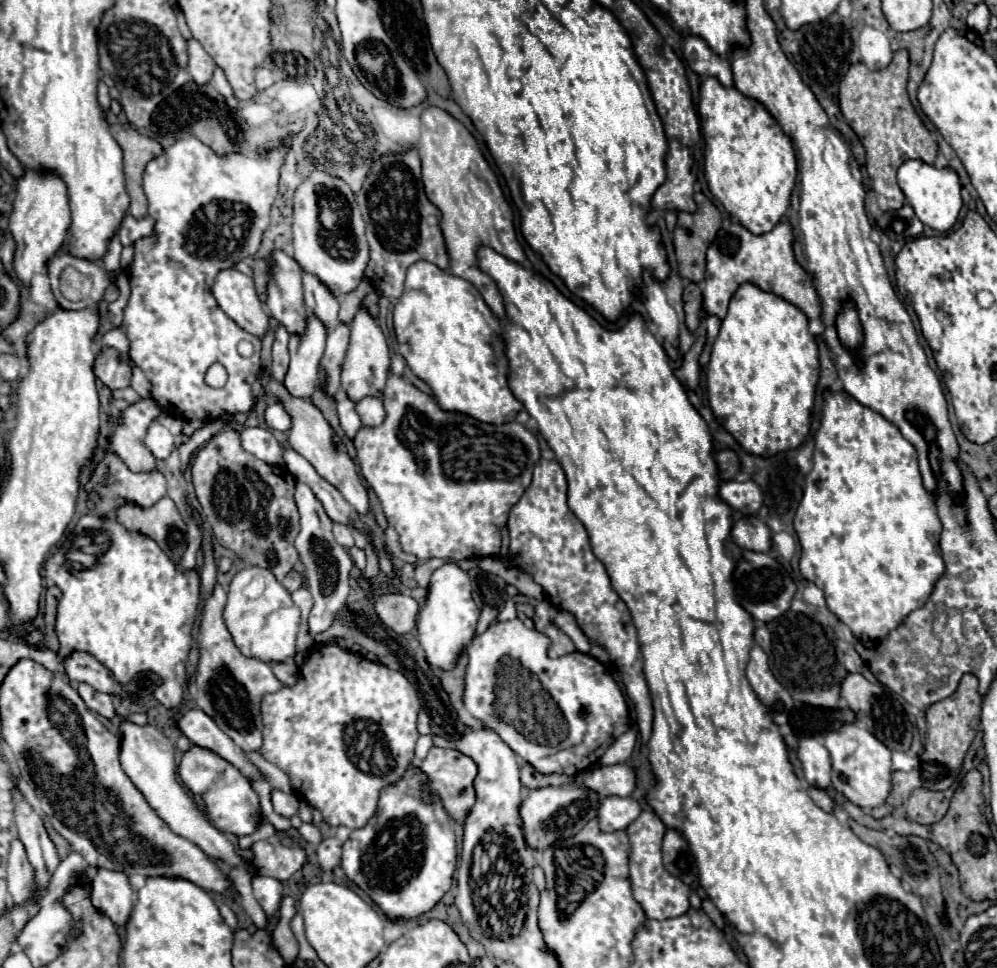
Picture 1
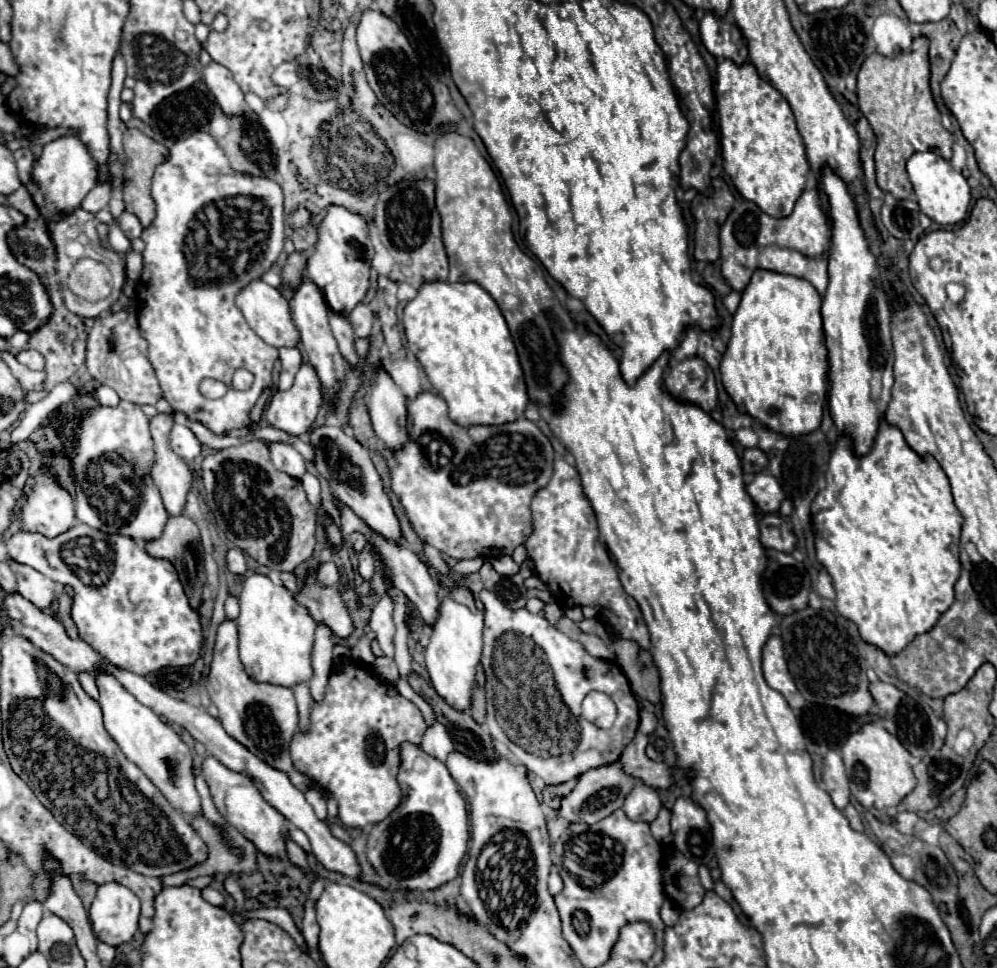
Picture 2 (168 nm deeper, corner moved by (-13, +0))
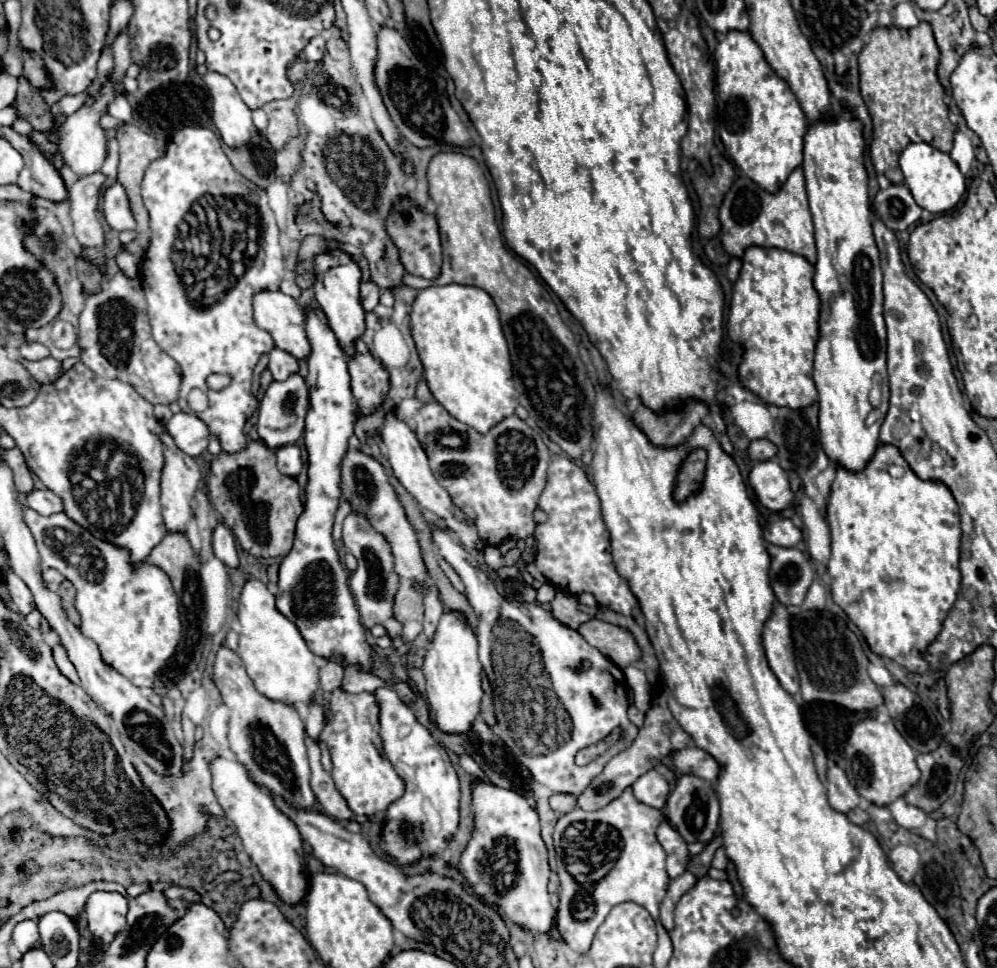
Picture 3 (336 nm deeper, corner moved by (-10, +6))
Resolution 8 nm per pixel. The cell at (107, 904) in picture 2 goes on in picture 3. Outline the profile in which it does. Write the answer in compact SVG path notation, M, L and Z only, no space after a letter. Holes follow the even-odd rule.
M96 891L86 901L88 929L96 937L112 937L126 925L128 901L120 893Z

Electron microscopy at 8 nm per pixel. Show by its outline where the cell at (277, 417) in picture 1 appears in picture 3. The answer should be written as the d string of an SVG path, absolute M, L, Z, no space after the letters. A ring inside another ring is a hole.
M294 373L290 375L286 381L272 381L270 387L266 389L260 407L258 407L258 423L256 423L256 431L260 441L270 447L270 449L278 449L282 445L290 445L296 443L302 433L304 433L304 417L308 411L308 387L304 383L304 379Z

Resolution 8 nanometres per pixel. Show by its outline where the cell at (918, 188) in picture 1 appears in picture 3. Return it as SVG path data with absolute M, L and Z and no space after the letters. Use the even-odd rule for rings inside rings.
M910 143L900 153L900 167L904 173L904 183L908 185L912 197L922 209L928 209L930 213L944 213L952 209L966 191L964 175L960 173L958 165L950 159L948 153L942 153L928 143Z

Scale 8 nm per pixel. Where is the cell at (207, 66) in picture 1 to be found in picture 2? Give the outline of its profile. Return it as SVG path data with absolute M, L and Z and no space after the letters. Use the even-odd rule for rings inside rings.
M211 61L205 69L203 69L203 81L207 85L207 89L215 95L217 103L221 105L221 109L227 115L243 115L245 113L245 99L243 99L243 91L239 89L239 85L235 83L233 75L229 73L229 69L225 69L221 63Z

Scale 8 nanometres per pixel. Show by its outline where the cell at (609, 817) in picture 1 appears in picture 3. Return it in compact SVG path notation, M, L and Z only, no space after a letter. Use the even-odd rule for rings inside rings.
M650 769L646 775L642 775L632 785L632 789L634 789L634 795L640 803L646 803L654 809L664 809L668 793L670 793L668 781L656 769Z

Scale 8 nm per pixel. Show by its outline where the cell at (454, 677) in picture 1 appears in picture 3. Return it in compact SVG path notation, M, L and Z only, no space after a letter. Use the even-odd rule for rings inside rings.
M484 685L484 687L486 687L486 693L484 693L484 699L482 699L482 713L480 713L480 717L482 717L490 727L494 727L494 725L496 725L496 715L494 715L492 691L490 691L488 685Z

